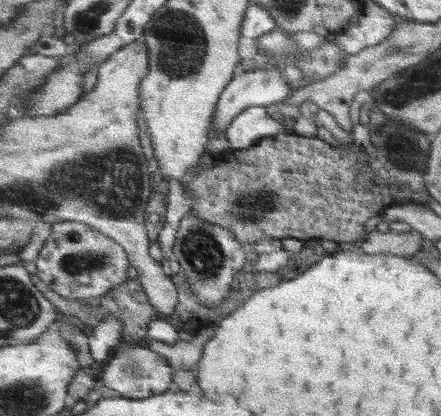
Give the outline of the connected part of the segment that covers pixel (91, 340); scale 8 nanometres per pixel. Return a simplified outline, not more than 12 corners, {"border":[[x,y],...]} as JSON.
{"border":[[114,315],[92,327],[89,353],[99,363],[122,341],[122,323]]}

